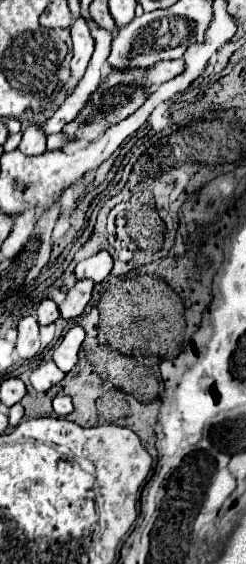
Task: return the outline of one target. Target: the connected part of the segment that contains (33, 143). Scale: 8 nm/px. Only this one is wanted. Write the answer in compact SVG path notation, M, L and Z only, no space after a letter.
M31 124L23 132L23 140L19 144L19 150L25 152L25 154L29 154L29 156L31 154L37 156L37 154L45 152L45 140L47 140L47 136L43 134L41 126L39 124Z

